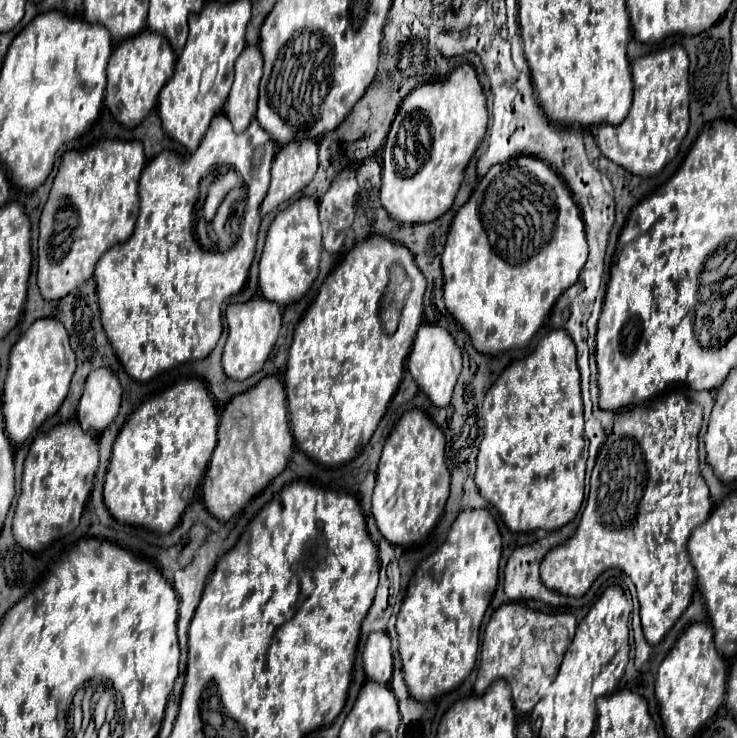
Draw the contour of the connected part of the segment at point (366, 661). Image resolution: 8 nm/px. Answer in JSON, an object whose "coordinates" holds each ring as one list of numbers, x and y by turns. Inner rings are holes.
{"coordinates":[[371,632,363,650,363,666,369,680,379,684,389,684,393,658,391,658,391,638,385,632]]}

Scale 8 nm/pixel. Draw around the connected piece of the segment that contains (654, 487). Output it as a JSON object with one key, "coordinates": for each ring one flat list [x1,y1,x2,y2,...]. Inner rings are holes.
{"coordinates":[[679,392,663,394,651,404,637,404,617,414,613,432,601,446,591,474,591,492,581,514,579,528,563,544,551,548,543,558,541,580,567,596,583,596,593,580,609,568,625,570,635,588,641,606,641,624,645,640,659,644,677,618,691,602,695,586,695,570,691,568,687,538,693,528,703,524,711,514,709,488,699,470,699,430,701,408,691,406]]}

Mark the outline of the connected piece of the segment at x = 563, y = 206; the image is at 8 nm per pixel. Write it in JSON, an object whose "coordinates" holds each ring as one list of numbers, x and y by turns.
{"coordinates":[[519,156,513,164,495,166,493,180,489,184,477,184,469,200,453,218,441,254,445,306,463,330,469,332,471,342,479,352,499,354,511,348,525,348,561,292,575,284,585,260,585,224,567,184,563,184,561,176,545,160]]}

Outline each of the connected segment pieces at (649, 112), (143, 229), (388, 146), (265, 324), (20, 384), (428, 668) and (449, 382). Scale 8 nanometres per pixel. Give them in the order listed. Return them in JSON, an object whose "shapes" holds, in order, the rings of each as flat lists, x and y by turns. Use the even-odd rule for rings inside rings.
{"shapes":[[[671,46,633,60,631,72,635,94,629,116,617,126,593,126,591,134,609,160,633,174,653,176,675,158,689,128,689,58,683,46]],[[217,112,195,152,179,156,163,150,143,168,135,232,125,244,109,248,95,268,103,328,131,378,145,382,175,364,201,360,215,348,223,332,221,304,239,294,247,282,261,224,259,208,269,188,273,156,275,140,255,118,247,130,237,134,227,116],[225,164,245,180,247,188,241,234,227,252,203,252,193,238,193,208,199,198,199,182]],[[471,62,453,68,443,80,421,84,403,100,381,150,381,204,403,224,431,222,445,214,463,174,487,132,487,96]],[[255,296,249,302,235,302,227,306,225,318,229,326,229,336,223,350,223,370,229,378,245,380,263,368,279,336,281,312,283,308,279,308,279,304,271,304,271,300,263,300,261,296]],[[35,320,15,342,9,356,9,374,3,392,5,430,15,444,23,444,63,404,71,376,75,372,75,352,71,350,67,330,59,320]],[[461,510,439,550,425,558,409,586,397,616,399,654,405,684,415,700,431,700,457,688,473,670,479,628,495,594,501,560,501,534,487,510]],[[423,324,417,330,415,344,407,358,407,370,435,406,447,406,453,394,453,386,461,372,461,350,457,348,453,336,445,328,435,324]]]}

